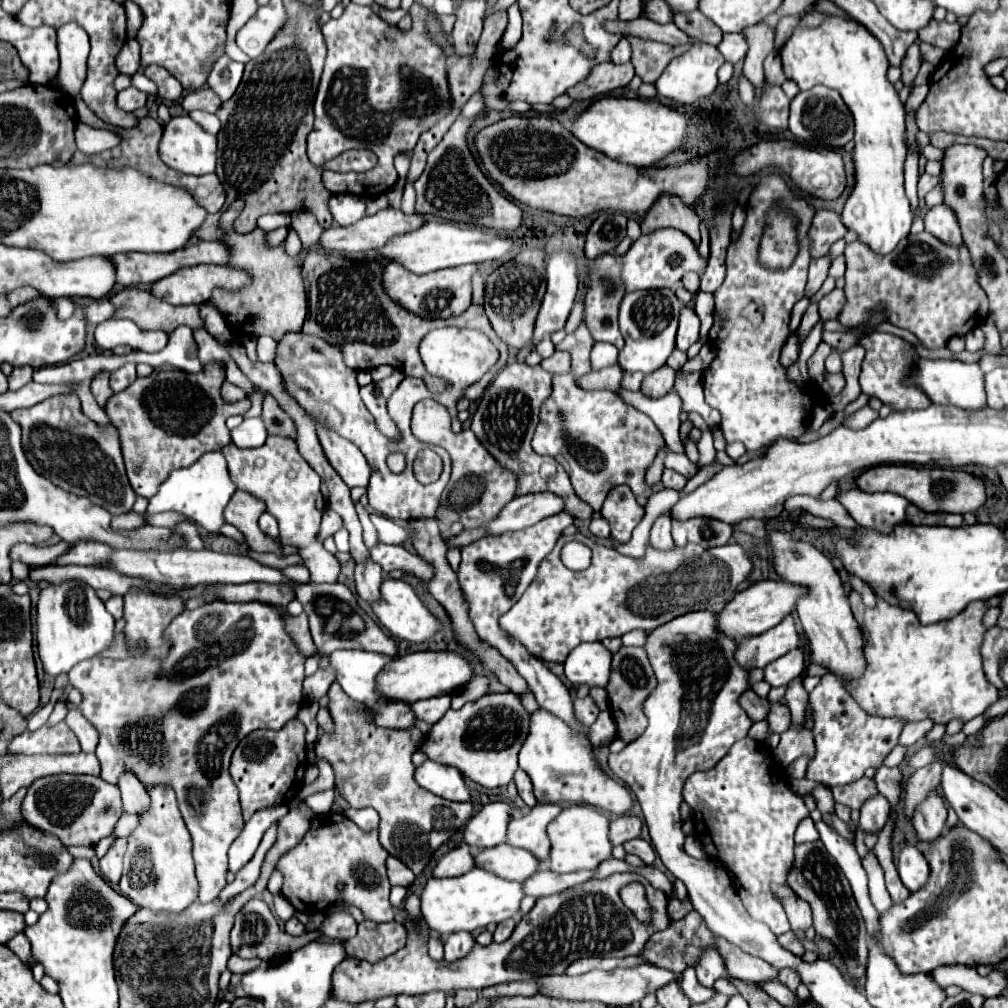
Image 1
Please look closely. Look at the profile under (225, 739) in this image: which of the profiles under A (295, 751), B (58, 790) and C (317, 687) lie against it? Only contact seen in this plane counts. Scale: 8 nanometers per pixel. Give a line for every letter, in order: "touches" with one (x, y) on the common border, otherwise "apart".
A: touches (231, 757)
B: touches (107, 781)
C: touches (302, 690)

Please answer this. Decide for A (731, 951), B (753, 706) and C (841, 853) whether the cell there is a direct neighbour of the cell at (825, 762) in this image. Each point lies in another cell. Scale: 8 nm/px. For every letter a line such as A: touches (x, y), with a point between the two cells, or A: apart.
A: apart
B: apart
C: apart

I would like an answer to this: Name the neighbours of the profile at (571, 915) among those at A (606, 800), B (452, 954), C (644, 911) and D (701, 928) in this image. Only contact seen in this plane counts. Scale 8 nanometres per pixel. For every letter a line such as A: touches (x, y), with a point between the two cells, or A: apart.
A: apart
B: touches (461, 957)
C: touches (631, 909)
D: touches (652, 934)

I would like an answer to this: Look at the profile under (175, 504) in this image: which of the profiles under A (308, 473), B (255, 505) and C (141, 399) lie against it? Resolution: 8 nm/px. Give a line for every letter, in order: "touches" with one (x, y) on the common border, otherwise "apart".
A: touches (228, 470)
B: touches (226, 506)
C: touches (182, 467)

